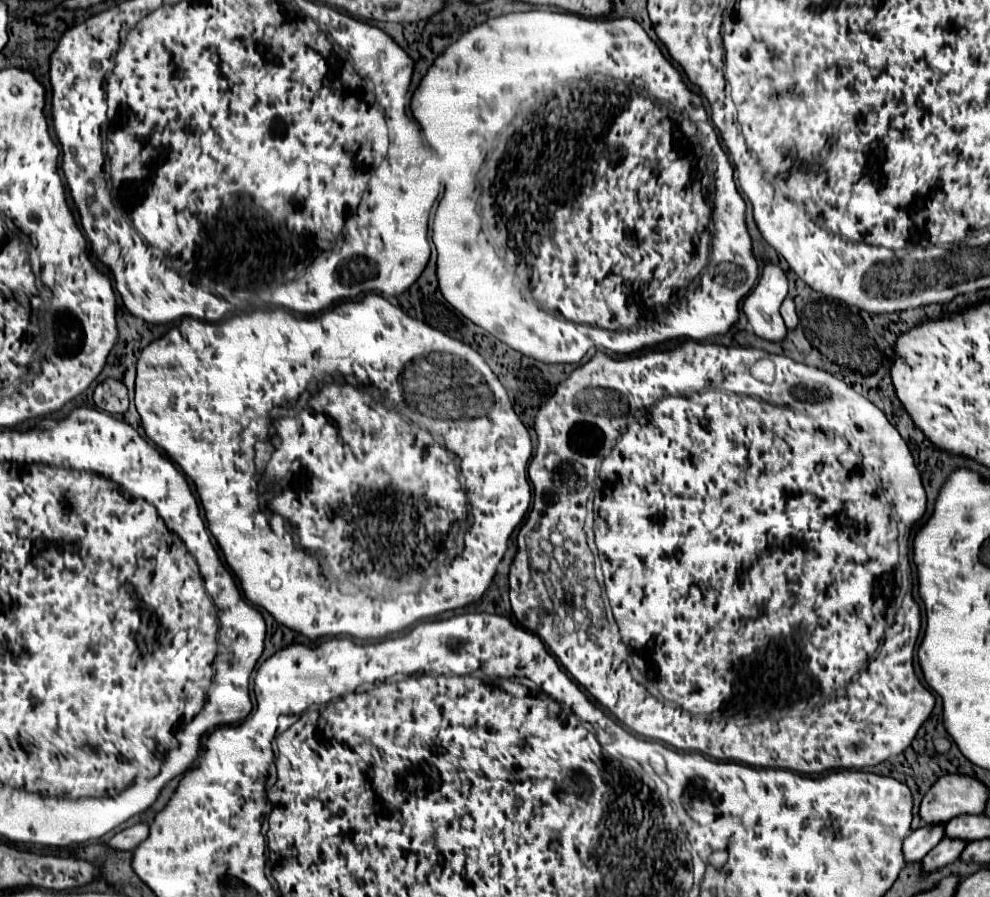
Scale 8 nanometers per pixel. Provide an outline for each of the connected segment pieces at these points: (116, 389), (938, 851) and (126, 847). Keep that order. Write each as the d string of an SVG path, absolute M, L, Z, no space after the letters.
M105 379L101 381L93 391L93 401L99 409L105 409L107 413L125 413L129 407L129 393L123 381L119 379Z
M943 839L935 849L931 849L923 859L923 869L927 873L937 871L949 863L953 863L961 851L967 847L967 843L961 843L961 839Z
M139 821L123 831L119 831L115 837L111 837L109 845L115 847L115 849L121 849L121 851L131 851L135 849L143 839L147 839L149 835L149 823L145 821Z

